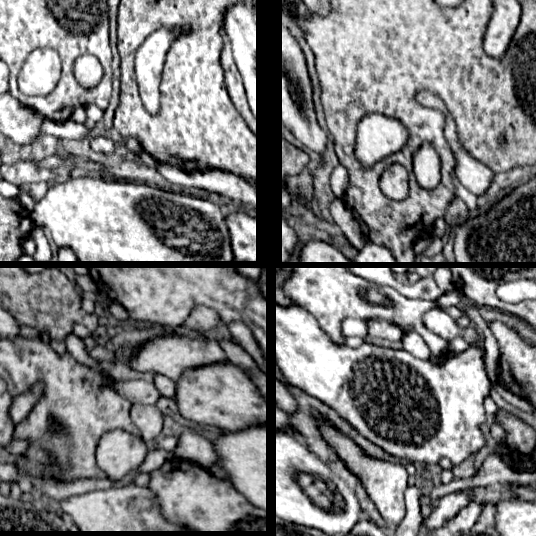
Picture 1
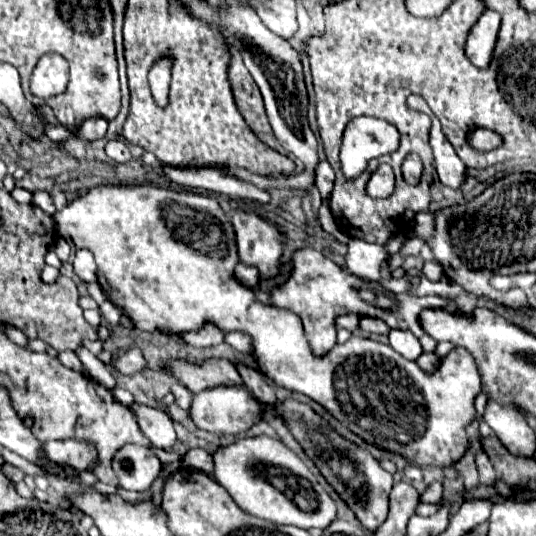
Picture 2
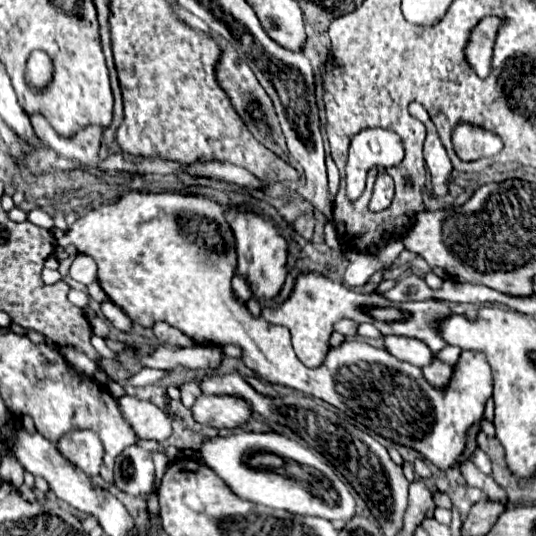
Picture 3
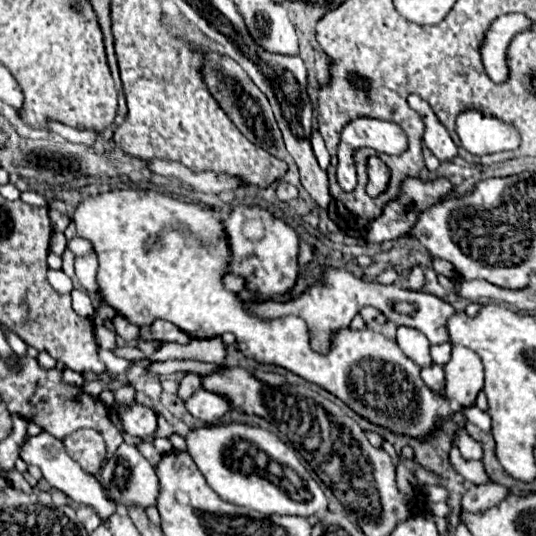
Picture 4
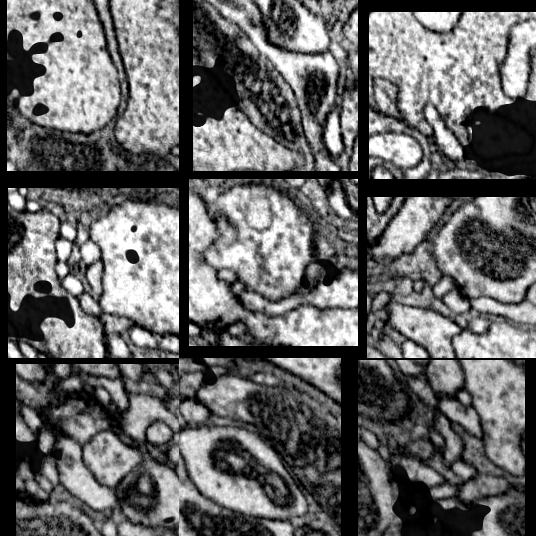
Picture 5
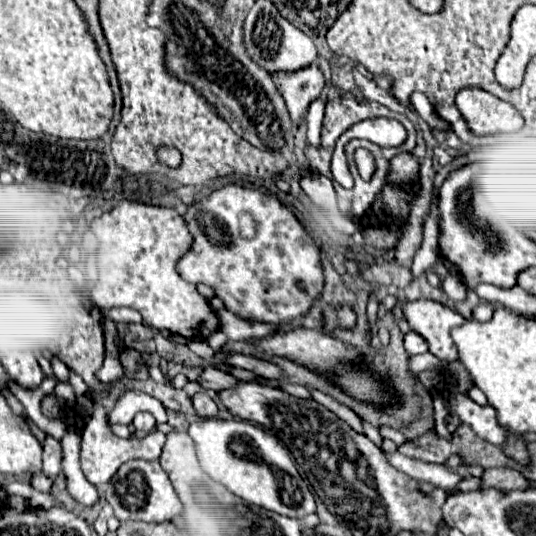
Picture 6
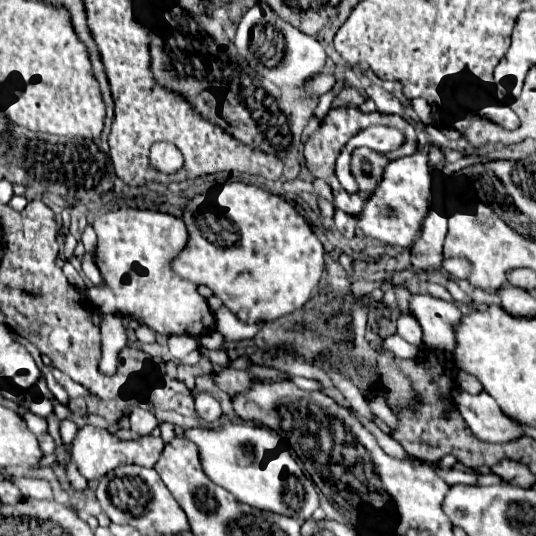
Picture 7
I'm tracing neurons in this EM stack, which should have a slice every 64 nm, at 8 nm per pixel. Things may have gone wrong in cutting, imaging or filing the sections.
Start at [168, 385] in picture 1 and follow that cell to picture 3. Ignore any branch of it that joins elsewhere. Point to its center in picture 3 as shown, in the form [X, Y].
[191, 391]

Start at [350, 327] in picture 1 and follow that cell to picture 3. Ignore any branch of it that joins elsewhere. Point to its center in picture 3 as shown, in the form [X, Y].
[346, 327]

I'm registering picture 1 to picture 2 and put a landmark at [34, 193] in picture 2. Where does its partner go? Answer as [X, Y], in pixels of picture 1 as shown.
[13, 186]

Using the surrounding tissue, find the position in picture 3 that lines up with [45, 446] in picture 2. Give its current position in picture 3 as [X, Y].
[46, 447]

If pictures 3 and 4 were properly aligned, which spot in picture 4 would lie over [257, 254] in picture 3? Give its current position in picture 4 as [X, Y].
[261, 247]

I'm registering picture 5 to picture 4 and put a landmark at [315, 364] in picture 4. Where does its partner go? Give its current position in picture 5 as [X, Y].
[295, 364]

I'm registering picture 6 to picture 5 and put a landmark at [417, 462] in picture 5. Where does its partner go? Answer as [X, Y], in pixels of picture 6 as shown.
[426, 464]

